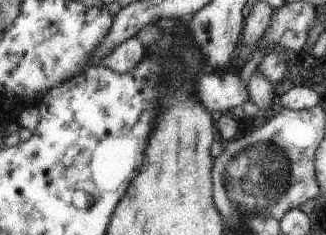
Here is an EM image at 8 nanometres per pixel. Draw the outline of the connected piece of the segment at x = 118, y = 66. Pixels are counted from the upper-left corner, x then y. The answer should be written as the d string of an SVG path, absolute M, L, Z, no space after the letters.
M133 36L120 43L100 64L122 74L132 70L144 58L146 49L146 45L137 36Z

